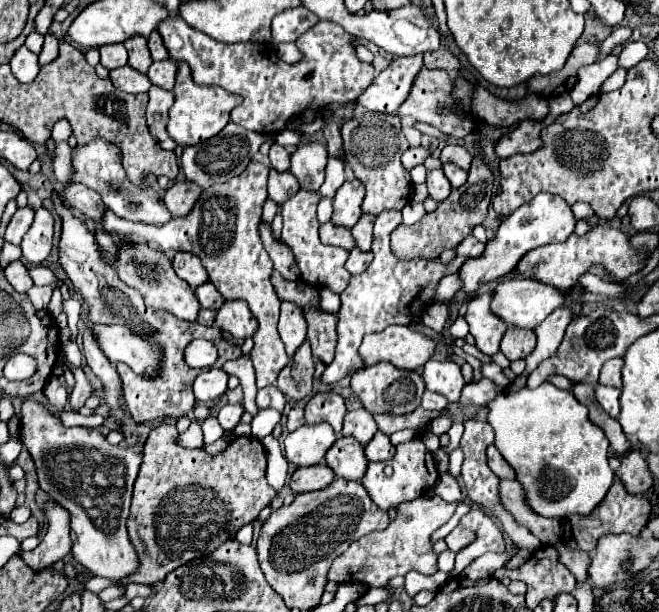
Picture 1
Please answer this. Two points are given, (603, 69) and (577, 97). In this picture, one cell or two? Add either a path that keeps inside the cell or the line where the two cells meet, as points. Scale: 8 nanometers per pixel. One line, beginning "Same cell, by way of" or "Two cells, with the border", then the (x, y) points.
Same cell, by way of (587, 85)

